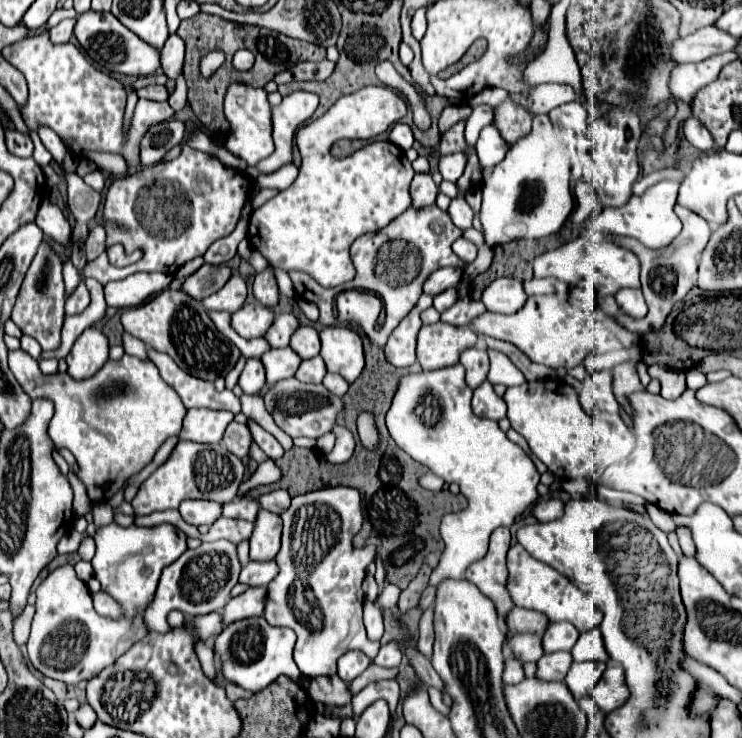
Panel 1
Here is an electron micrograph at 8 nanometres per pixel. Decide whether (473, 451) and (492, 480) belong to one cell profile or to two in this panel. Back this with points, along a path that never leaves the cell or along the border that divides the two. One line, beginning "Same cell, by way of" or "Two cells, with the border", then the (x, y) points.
Same cell, by way of (483, 465)

